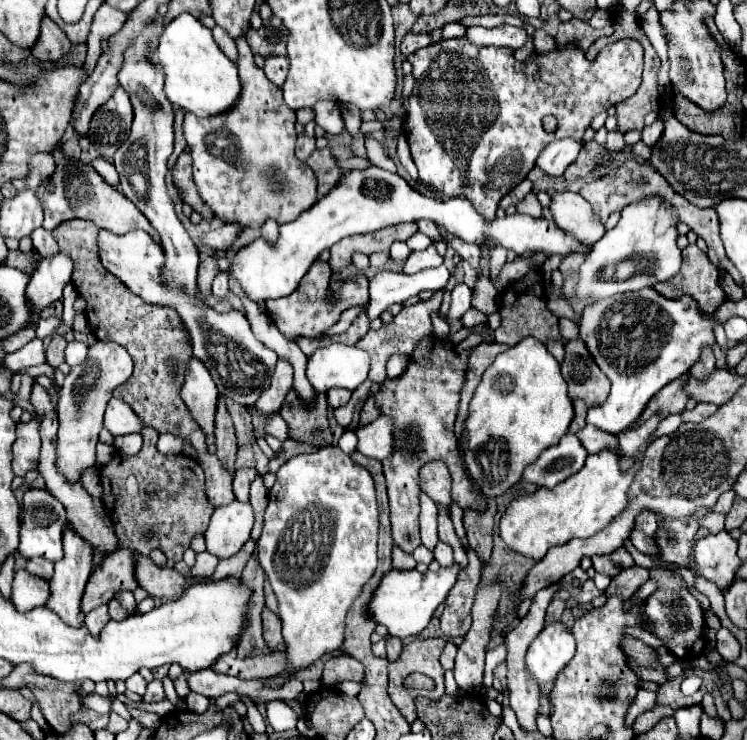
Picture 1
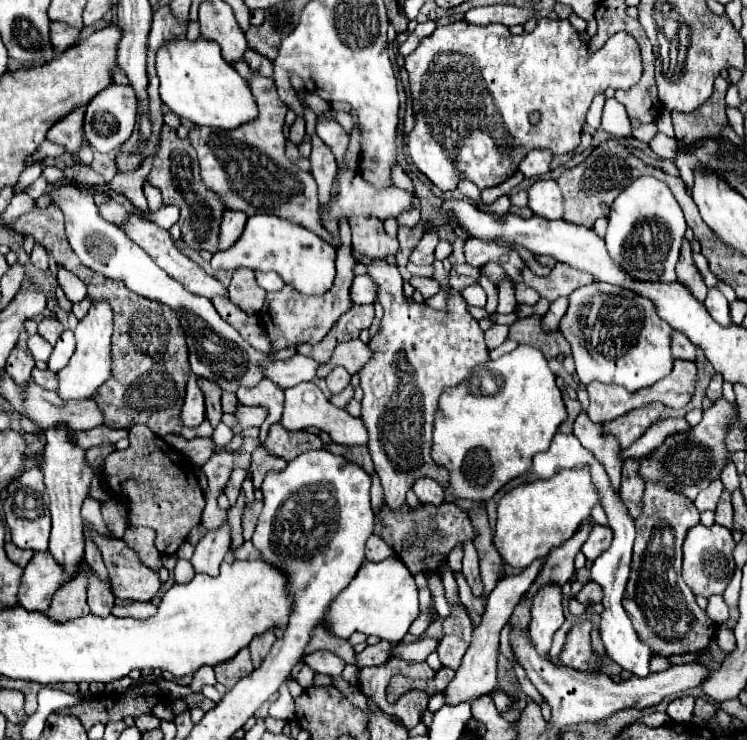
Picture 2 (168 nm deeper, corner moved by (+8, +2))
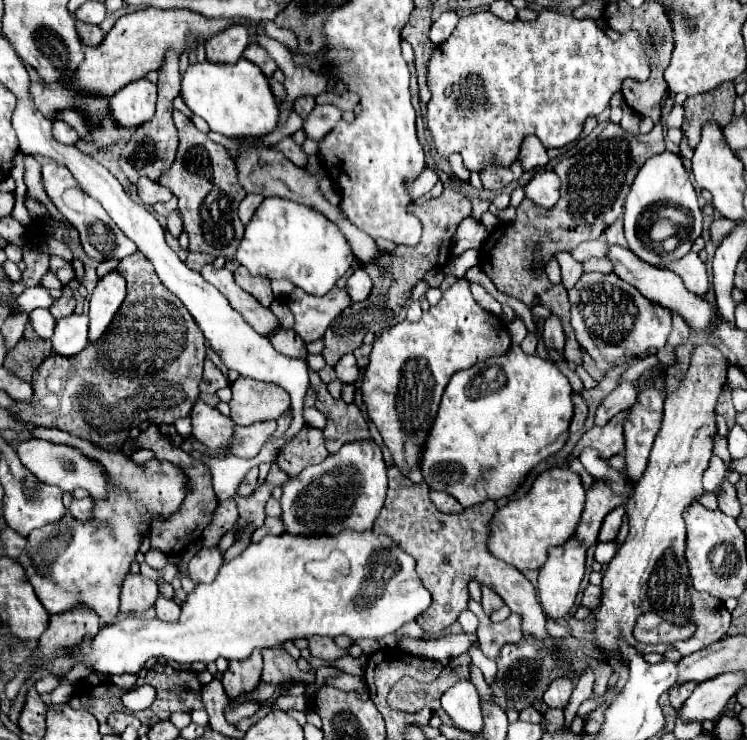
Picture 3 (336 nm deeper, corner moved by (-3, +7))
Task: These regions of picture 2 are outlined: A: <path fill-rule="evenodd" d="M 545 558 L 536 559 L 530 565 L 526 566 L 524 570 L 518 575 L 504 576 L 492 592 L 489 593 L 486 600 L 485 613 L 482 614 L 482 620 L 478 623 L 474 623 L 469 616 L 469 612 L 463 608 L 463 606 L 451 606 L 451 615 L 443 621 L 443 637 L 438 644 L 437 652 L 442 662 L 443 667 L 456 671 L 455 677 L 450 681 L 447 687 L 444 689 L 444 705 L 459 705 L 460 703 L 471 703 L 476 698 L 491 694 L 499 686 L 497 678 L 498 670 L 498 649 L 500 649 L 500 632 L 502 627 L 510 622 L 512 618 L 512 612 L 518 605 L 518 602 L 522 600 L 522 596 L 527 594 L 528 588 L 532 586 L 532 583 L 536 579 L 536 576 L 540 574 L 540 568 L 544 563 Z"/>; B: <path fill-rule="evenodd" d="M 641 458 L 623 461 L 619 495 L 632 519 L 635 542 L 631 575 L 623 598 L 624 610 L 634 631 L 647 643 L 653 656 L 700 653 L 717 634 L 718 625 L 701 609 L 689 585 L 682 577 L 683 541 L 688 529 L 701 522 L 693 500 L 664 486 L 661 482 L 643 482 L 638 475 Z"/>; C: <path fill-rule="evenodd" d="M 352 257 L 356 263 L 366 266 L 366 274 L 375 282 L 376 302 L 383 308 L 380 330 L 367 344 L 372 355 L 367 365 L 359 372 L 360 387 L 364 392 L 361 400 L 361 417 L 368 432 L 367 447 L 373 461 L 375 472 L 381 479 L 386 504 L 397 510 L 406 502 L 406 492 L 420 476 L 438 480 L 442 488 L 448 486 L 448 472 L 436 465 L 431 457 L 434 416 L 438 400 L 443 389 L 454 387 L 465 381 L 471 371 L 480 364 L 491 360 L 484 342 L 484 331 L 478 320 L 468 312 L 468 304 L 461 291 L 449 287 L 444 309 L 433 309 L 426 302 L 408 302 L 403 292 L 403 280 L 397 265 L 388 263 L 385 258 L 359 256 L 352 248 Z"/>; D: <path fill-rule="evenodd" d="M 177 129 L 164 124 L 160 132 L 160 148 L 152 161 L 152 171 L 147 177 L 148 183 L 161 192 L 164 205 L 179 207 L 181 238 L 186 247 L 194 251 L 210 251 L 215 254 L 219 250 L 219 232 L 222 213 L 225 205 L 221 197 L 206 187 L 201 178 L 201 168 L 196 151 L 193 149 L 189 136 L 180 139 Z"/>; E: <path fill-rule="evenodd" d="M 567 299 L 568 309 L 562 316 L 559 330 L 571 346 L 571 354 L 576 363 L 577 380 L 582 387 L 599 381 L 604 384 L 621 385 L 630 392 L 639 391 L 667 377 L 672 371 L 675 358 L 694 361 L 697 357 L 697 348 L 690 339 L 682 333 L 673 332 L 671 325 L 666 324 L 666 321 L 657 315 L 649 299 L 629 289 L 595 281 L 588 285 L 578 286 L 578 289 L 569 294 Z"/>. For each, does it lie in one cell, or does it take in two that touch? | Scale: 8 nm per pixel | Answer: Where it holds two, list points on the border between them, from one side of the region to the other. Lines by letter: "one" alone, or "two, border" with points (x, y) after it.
A: two, border (475, 623), (469, 645), (461, 658), (459, 667), (455, 670)
B: two, border (645, 482), (642, 493), (641, 513), (635, 519)
C: one
D: one
E: two, border (673, 332), (670, 335), (670, 350), (671, 354), (675, 357)

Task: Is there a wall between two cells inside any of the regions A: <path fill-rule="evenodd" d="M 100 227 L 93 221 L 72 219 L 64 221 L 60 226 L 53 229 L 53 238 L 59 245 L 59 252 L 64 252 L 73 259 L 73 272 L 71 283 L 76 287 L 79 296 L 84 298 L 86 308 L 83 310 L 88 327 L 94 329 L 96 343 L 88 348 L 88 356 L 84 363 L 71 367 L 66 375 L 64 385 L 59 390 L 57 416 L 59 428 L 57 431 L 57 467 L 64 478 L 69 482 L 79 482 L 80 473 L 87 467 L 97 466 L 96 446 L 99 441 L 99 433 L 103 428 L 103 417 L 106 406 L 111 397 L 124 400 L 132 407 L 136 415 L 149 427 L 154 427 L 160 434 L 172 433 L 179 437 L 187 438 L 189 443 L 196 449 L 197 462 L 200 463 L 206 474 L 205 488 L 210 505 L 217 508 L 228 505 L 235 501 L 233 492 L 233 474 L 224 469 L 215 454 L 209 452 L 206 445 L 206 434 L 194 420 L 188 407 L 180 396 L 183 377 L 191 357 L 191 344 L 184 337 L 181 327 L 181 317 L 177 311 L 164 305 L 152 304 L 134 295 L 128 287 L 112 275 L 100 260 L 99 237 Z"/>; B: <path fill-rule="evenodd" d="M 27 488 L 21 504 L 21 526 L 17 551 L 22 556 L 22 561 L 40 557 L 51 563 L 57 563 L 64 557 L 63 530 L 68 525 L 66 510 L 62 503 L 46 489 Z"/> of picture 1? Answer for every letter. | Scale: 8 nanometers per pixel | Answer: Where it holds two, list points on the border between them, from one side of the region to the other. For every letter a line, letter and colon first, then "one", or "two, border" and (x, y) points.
A: two, border (98, 340), (119, 344), (132, 359), (129, 377), (112, 392), (113, 396)
B: one

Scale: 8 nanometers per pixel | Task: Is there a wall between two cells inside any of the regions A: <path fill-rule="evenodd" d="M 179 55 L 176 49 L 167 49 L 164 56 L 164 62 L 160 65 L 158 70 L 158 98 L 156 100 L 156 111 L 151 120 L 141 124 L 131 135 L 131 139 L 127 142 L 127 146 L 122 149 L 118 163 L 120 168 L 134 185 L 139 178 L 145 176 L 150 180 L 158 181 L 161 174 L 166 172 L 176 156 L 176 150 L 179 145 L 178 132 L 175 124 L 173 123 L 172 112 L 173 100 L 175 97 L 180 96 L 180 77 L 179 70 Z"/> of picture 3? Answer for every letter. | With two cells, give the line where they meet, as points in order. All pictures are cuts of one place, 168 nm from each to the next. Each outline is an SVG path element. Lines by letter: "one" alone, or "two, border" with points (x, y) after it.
A: one

